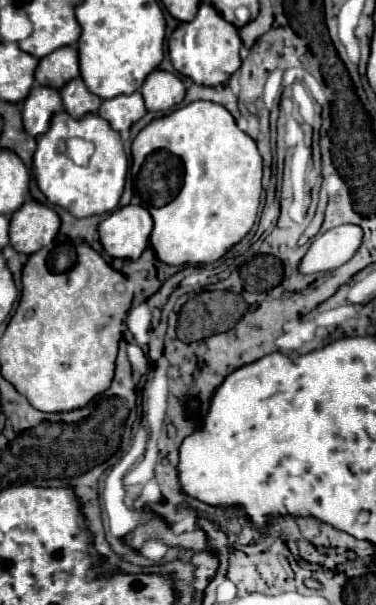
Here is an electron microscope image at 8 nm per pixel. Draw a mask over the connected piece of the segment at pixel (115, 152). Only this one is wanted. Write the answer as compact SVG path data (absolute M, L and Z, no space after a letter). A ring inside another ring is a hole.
M61 111L53 117L49 131L37 137L37 151L33 157L33 173L35 173L37 185L43 191L43 195L49 199L49 203L65 207L75 217L103 215L113 211L123 193L127 167L129 167L129 161L119 133L113 131L109 123L105 123L105 119L101 119L95 113L89 113L81 119L73 119L69 113ZM69 137L81 137L95 143L95 155L91 157L89 165L77 167L65 155L65 141Z

